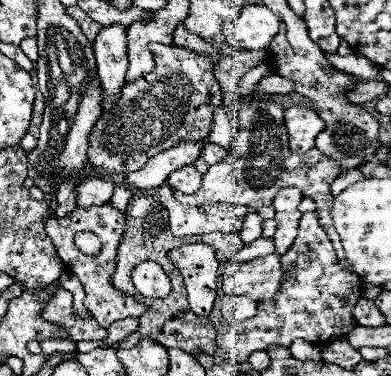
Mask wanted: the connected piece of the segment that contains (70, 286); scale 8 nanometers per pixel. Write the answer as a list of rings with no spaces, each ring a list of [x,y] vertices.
[[[64,268],[62,276],[60,276],[60,284],[62,284],[62,288],[66,288],[74,294],[74,312],[78,312],[78,316],[90,316],[90,312],[86,312],[86,308],[84,308],[84,288],[82,288],[80,280],[74,274],[66,272],[66,268]]]

